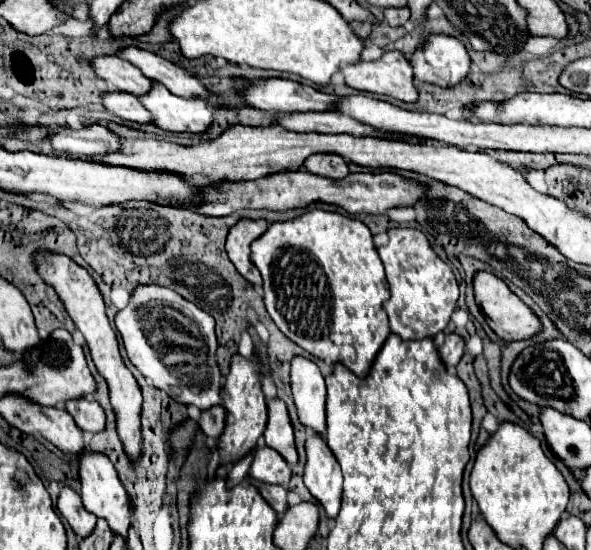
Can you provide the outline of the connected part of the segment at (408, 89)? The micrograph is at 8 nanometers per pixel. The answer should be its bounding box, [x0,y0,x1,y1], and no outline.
[341,52,415,102]

